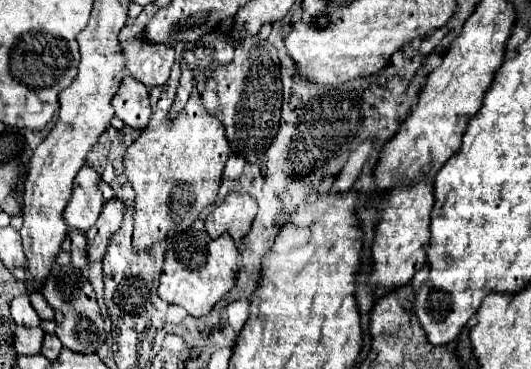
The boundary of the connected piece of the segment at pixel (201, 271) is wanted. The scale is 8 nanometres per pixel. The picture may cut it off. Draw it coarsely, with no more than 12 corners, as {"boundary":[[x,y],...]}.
{"boundary":[[177,232],[159,298],[203,318],[235,288],[235,242]]}

